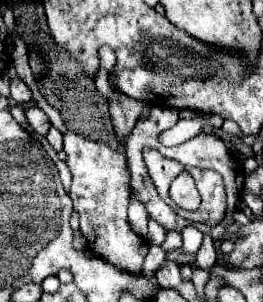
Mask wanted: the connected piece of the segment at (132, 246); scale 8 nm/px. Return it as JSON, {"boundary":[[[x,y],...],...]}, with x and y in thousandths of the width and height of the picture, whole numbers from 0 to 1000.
{"boundary":[[[243,437],[251,543],[274,570],[266,656],[304,709],[304,768],[335,795],[335,821],[357,848],[471,887],[494,907],[532,907],[563,801],[510,775],[487,742],[487,662],[494,662],[494,570],[479,517],[426,497],[411,477],[312,457],[281,437]]]}

